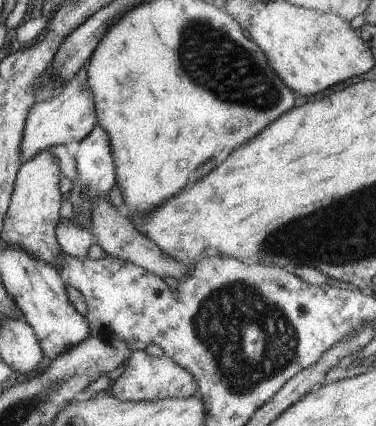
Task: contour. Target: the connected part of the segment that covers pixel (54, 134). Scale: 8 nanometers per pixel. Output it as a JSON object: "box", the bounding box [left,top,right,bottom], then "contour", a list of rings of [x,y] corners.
{"box":[20,80,97,163],"contour":[[[70,80],[52,98],[37,101],[30,109],[24,125],[22,144],[20,144],[20,160],[24,163],[39,151],[58,146],[58,144],[80,142],[92,132],[96,122],[97,116],[92,92],[88,90],[87,86],[80,88],[76,80]]]}

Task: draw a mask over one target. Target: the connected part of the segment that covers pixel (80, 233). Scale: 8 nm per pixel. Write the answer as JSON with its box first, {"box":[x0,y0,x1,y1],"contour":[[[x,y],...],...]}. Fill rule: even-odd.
{"box":[55,218,95,258],"contour":[[[61,218],[55,230],[56,240],[64,254],[74,258],[87,258],[90,246],[95,244],[94,237],[88,229],[78,228],[72,220]]]}

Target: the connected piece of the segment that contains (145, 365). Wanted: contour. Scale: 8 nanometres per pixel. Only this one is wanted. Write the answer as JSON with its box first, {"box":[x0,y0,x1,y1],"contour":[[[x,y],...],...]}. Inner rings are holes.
{"box":[110,351,198,402],"contour":[[[133,351],[126,362],[124,372],[110,384],[111,394],[121,401],[142,402],[166,400],[166,398],[190,398],[198,390],[196,378],[178,366],[168,356],[150,356],[146,351]]]}

